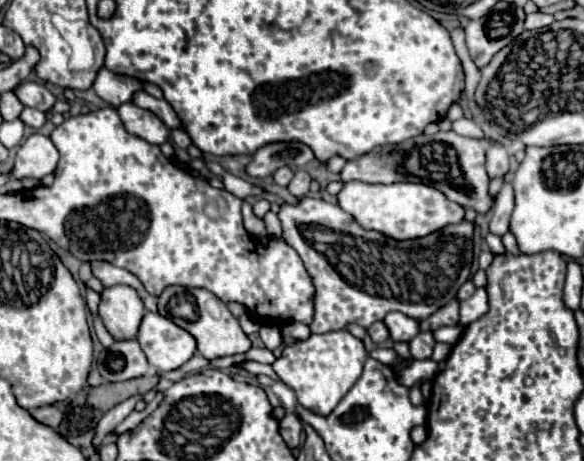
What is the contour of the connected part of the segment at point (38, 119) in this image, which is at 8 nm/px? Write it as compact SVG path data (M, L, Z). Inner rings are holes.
M25 107L23 113L21 113L21 121L33 129L39 129L45 125L47 117L43 111L37 111L37 109L31 109L31 107Z

